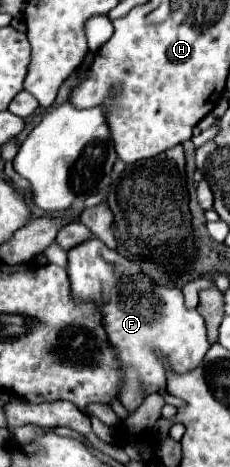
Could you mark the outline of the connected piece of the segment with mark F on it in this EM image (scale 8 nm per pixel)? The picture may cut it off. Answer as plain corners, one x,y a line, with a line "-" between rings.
89,238
73,246
67,252
67,258
73,298
91,300
103,312
103,326
109,342
119,352
121,368
125,372
125,384
119,400
129,412
135,412
145,394
157,392
165,386
165,368
153,356
153,348
169,356
169,364
175,372
191,370
191,366
197,366
203,360
211,348
205,322
197,310
185,308
179,288
167,286
167,302
155,302
149,280
145,280
145,276
137,272
127,258
117,254
117,250
107,248
99,238

